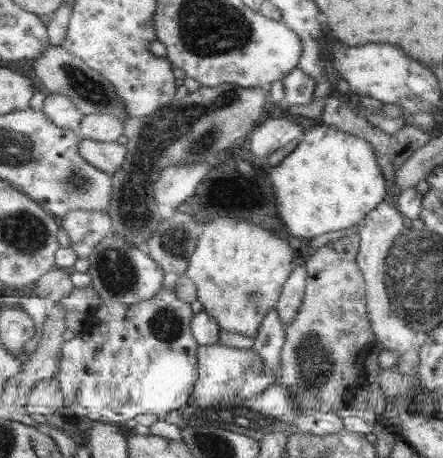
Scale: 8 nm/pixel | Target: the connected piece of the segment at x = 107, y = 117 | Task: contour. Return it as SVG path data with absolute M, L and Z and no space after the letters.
M90 113L84 115L79 133L93 141L115 142L124 135L124 121L113 114Z

